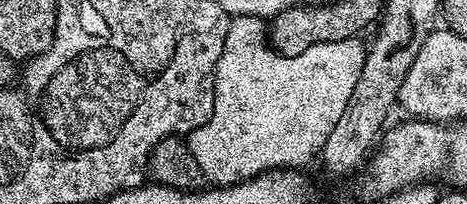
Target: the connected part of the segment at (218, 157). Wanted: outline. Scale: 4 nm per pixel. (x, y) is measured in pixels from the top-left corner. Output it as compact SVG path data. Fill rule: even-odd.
M233 16L228 21L226 42L214 76L214 110L201 128L189 132L186 139L198 170L212 186L231 186L261 176L269 170L303 169L319 157L330 130L342 118L342 110L354 94L354 82L364 65L365 41L360 38L342 42L311 44L297 56L281 56L266 39L266 24L258 16Z

